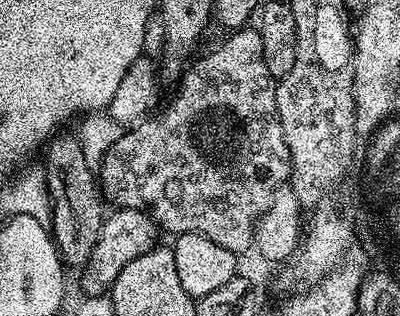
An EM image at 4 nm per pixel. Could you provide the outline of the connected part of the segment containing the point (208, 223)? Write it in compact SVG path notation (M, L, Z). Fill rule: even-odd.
M259 29L233 30L227 37L228 42L222 43L217 50L210 51L205 58L197 57L183 71L178 82L180 91L177 92L176 99L165 108L164 114L158 115L157 118L145 117L121 133L117 142L105 152L104 158L98 163L98 184L102 189L103 197L109 203L112 201L113 207L122 210L143 210L155 220L161 231L169 230L172 236L201 234L210 240L214 240L214 244L222 244L222 248L226 248L231 254L240 256L243 255L243 250L249 249L251 251L253 249L256 219L272 207L272 199L276 197L277 188L289 181L292 172L292 157L290 156L290 148L286 148L286 140L276 107L278 82L277 79L270 76L270 68L266 68L266 60L262 56L262 36Z

